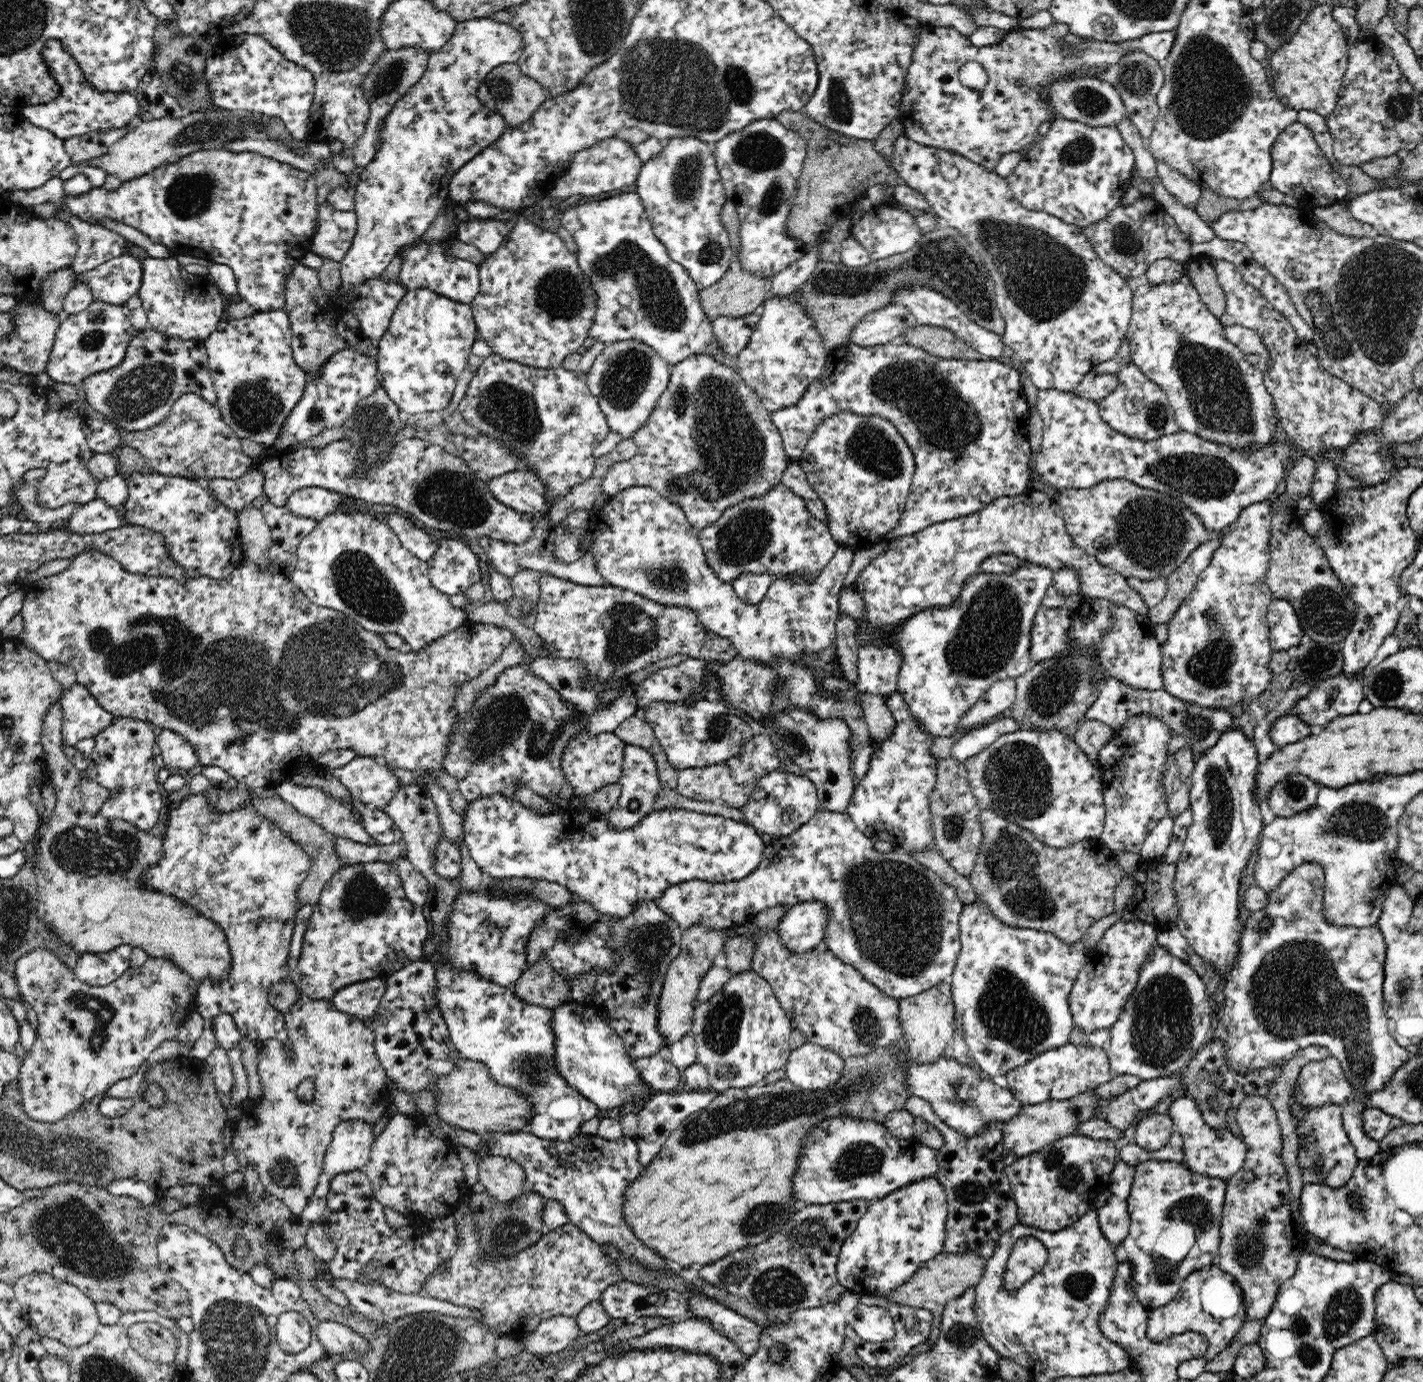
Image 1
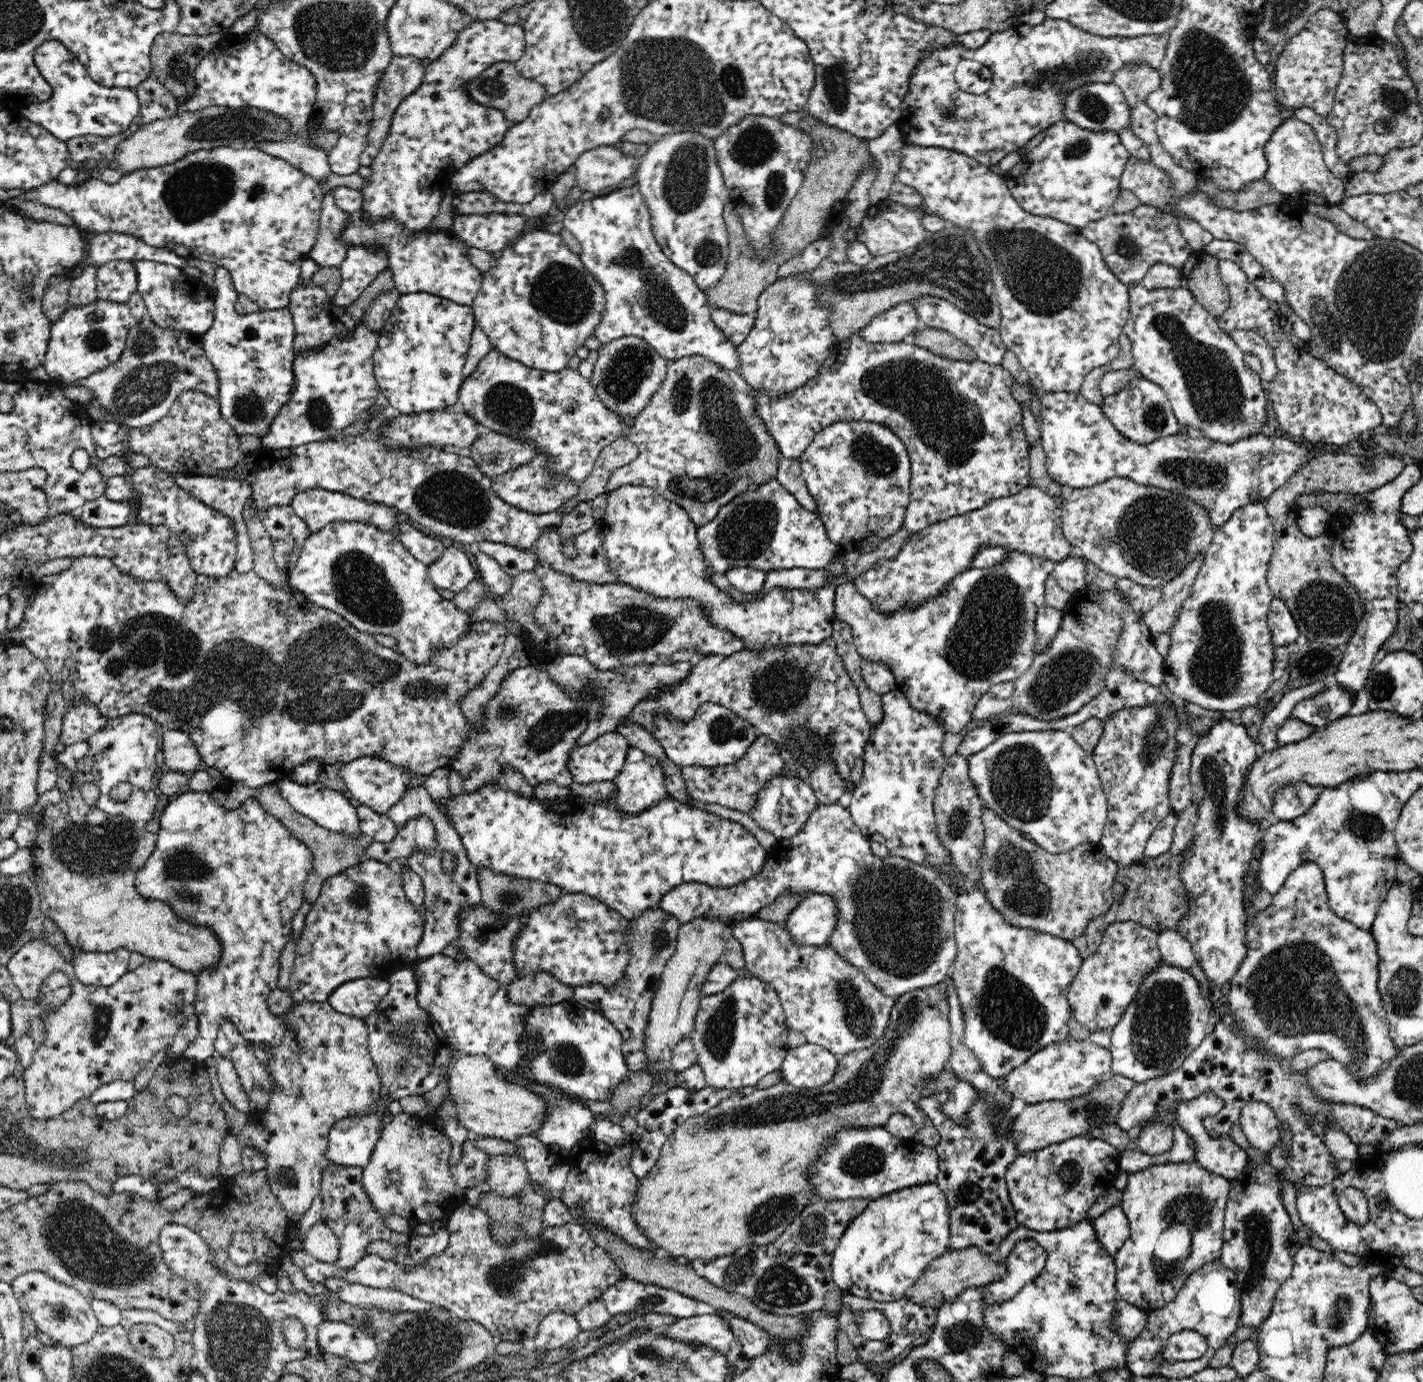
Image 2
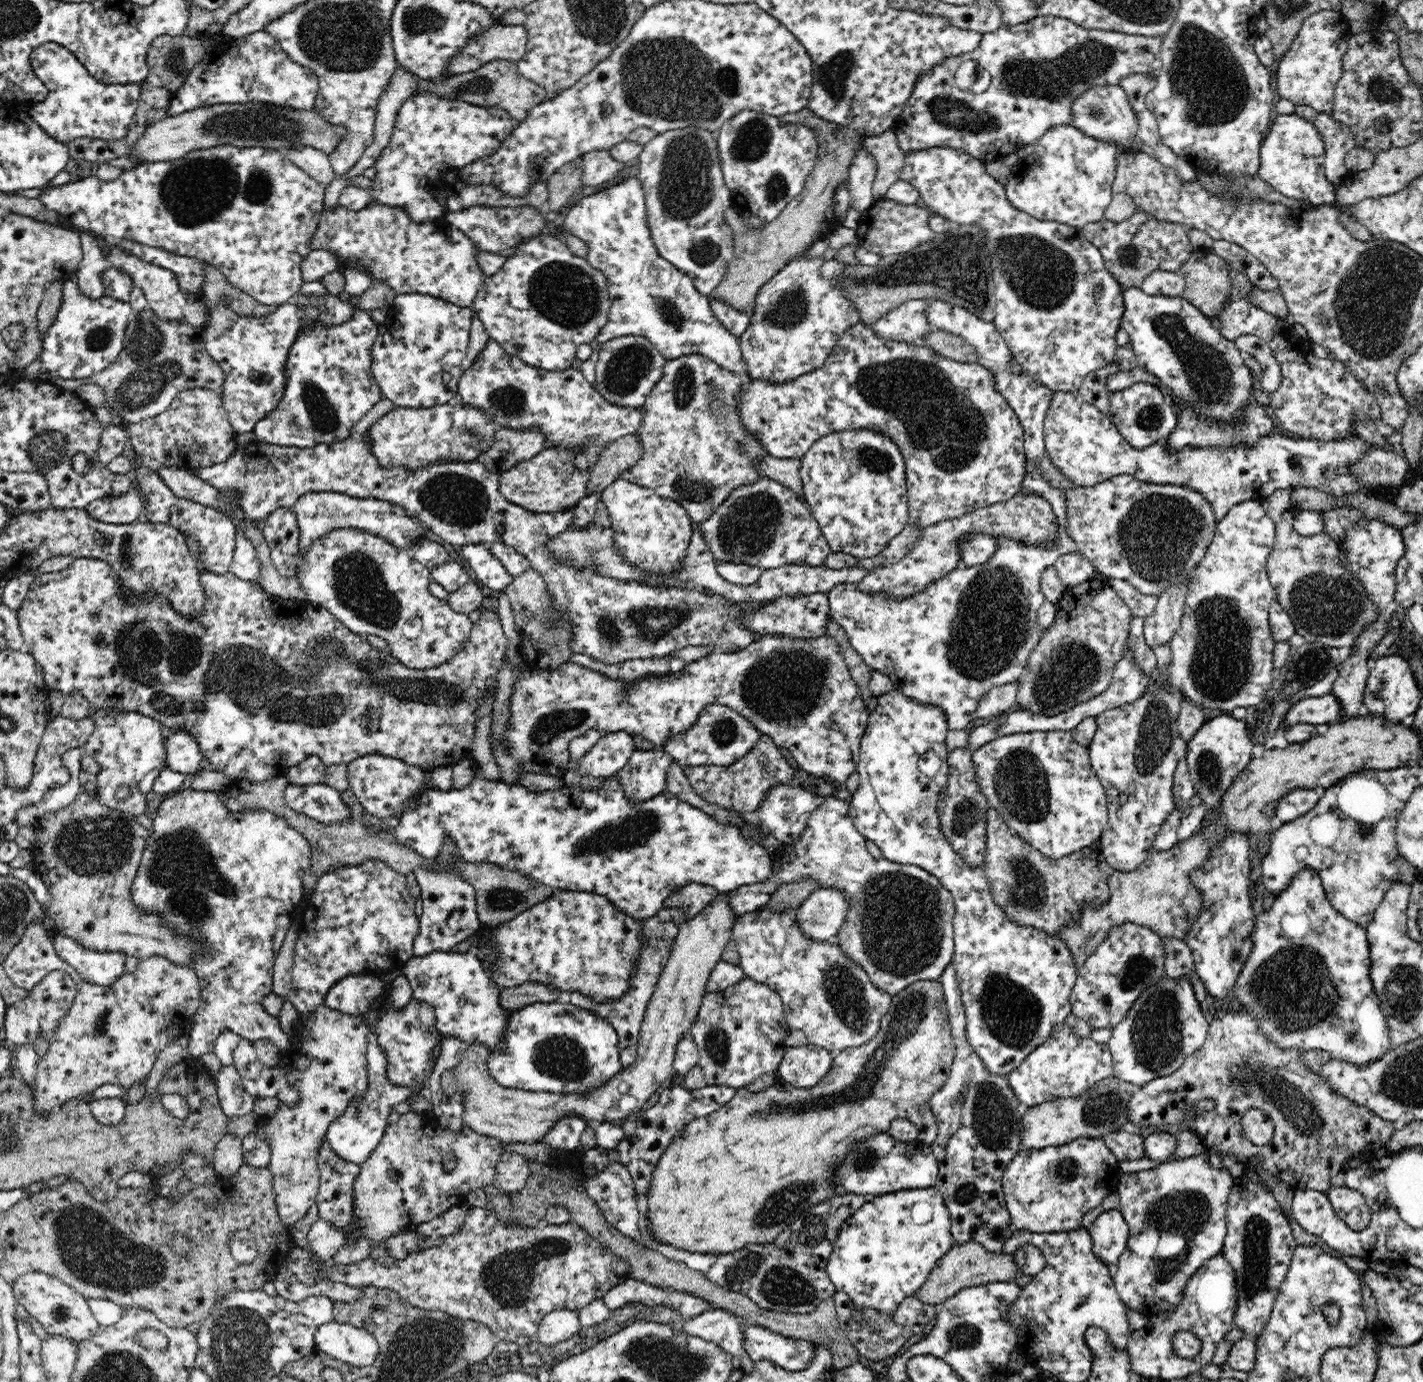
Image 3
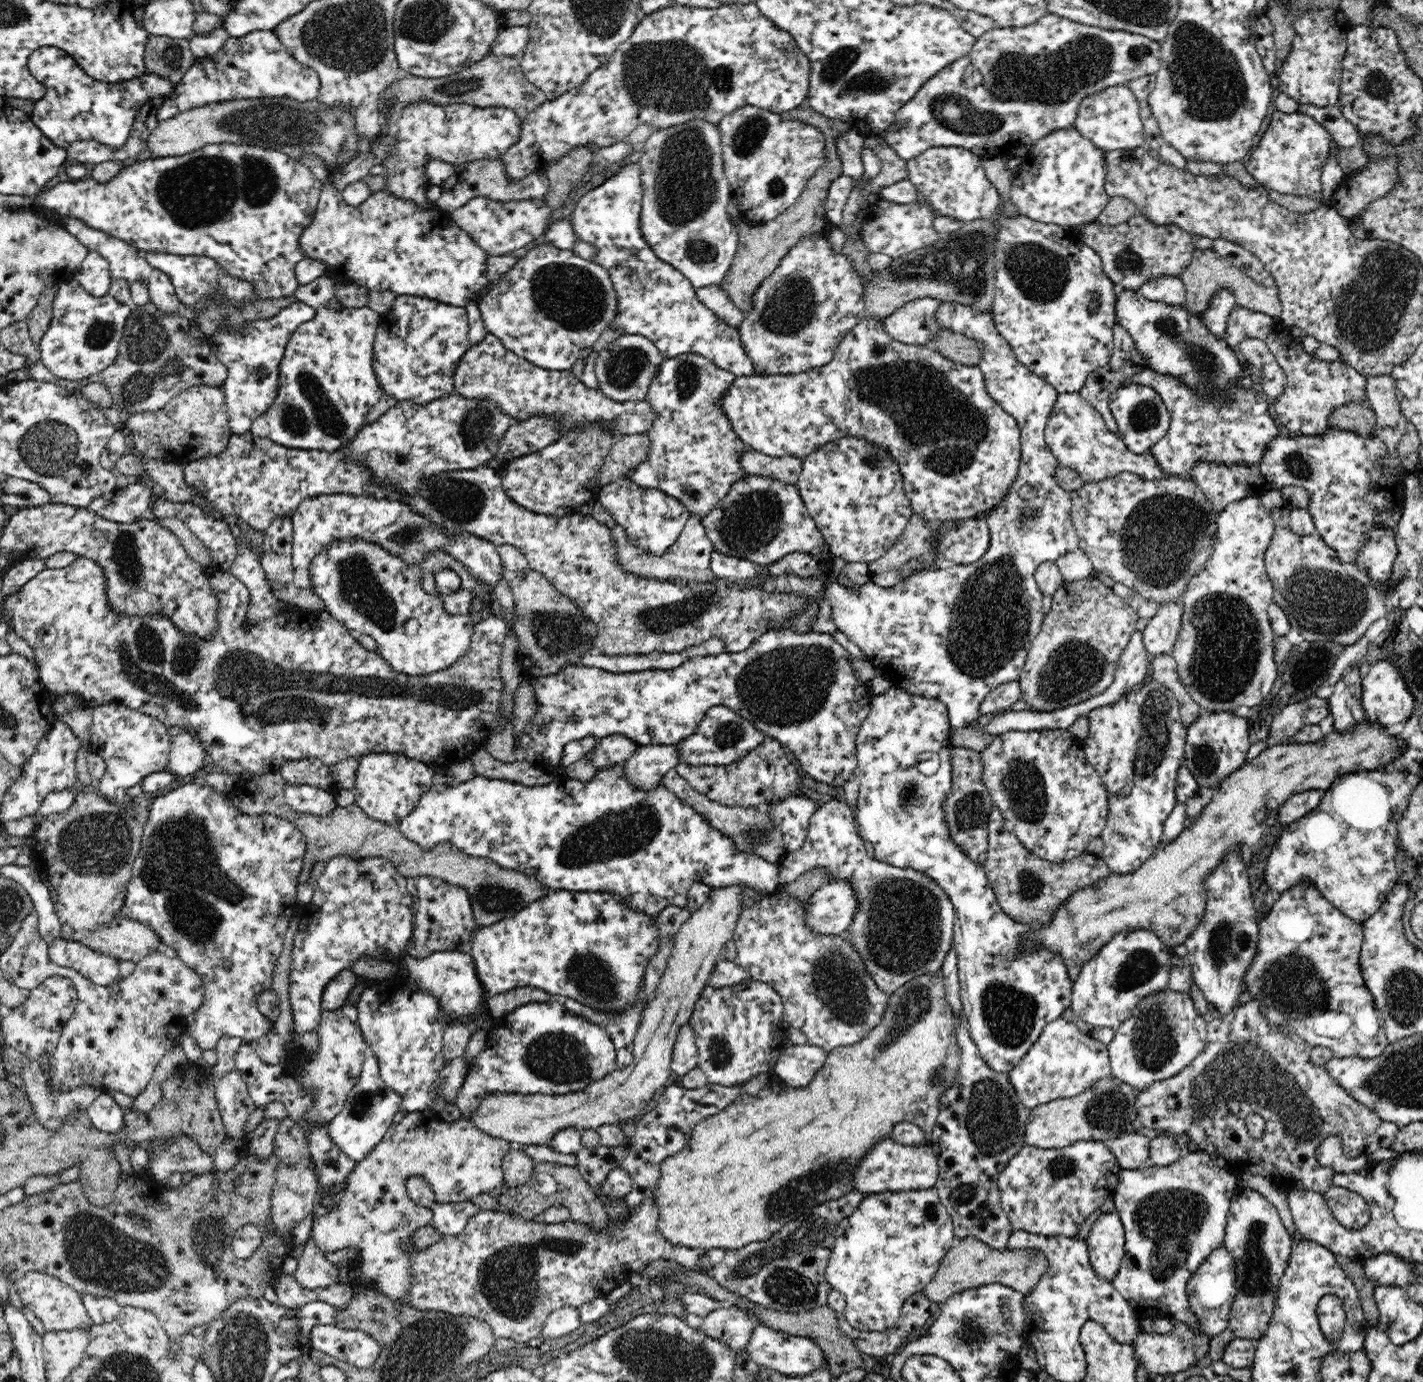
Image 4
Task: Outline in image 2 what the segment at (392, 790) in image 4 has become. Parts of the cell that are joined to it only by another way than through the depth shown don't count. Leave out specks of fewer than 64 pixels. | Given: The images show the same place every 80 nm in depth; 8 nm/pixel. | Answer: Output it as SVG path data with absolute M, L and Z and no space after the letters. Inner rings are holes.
M364 756L346 765L341 765L340 777L344 779L347 790L350 791L353 799L383 816L390 812L392 806L396 806L398 802L401 802L402 796L410 787L418 785L422 779L410 770L392 765L392 763L379 757L370 756Z

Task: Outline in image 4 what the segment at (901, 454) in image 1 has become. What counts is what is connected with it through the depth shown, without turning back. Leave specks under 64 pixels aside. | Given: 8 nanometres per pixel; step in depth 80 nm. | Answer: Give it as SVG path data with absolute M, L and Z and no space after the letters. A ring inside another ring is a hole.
M839 438L803 458L801 475L796 486L831 553L834 557L842 559L844 564L868 564L884 556L904 534L913 510L911 500L904 492L902 475L896 461L888 455L888 451L874 447L866 439Z

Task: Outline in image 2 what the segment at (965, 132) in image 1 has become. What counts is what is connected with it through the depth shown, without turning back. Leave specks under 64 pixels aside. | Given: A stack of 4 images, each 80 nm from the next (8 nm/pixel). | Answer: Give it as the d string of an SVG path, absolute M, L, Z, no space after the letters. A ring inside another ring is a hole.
M1046 18L1040 24L1012 24L990 34L980 48L968 50L960 45L950 45L934 50L930 58L918 63L911 74L908 94L901 104L903 113L895 124L903 144L955 150L990 167L999 164L1007 154L1018 152L1049 126L1066 120L1063 102L1069 92L1087 84L1112 83L1113 76L1121 68L1132 65L1148 65L1158 70L1165 56L1166 42L1168 33L1134 38L1098 36L1084 32L1061 18ZM963 59L977 61L990 69L992 82L988 92L975 95L960 89L955 81L955 70Z

